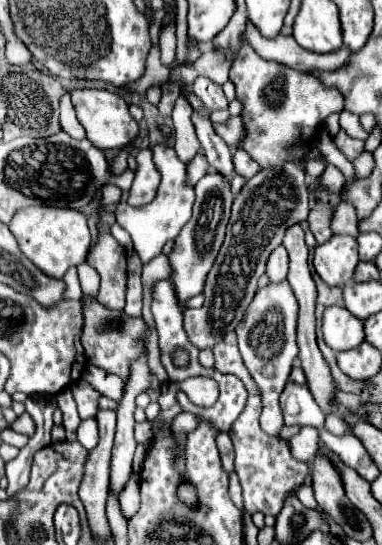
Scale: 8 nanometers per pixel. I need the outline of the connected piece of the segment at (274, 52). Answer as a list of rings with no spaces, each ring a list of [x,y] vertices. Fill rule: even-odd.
[[[250,21],[246,23],[246,33],[244,33],[244,41],[262,57],[262,59],[270,59],[282,65],[288,65],[290,69],[308,73],[310,69],[324,69],[324,71],[334,71],[340,69],[348,63],[350,53],[346,49],[338,49],[334,53],[310,53],[306,49],[302,49],[294,37],[284,37],[278,35],[274,39],[266,39],[258,33],[258,29],[254,29],[254,25],[250,25]]]

